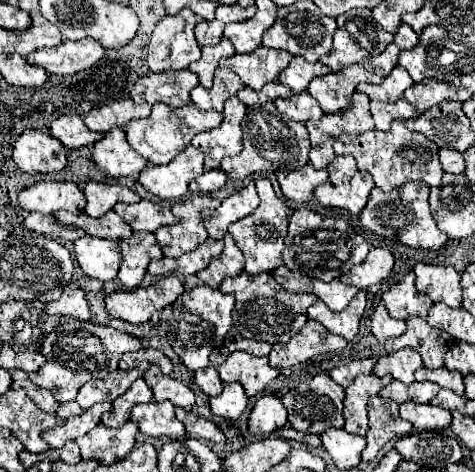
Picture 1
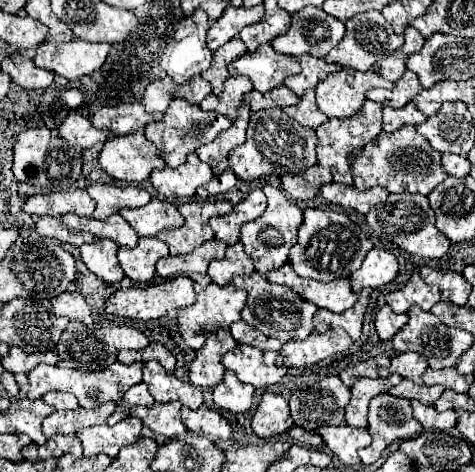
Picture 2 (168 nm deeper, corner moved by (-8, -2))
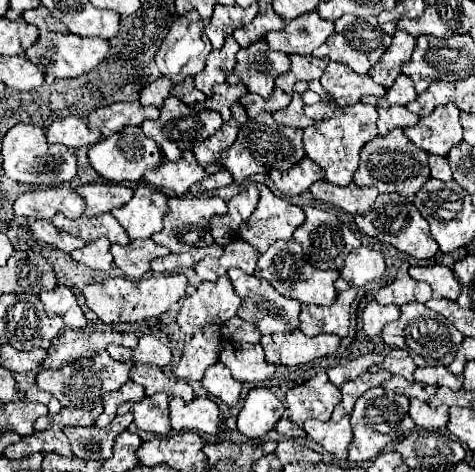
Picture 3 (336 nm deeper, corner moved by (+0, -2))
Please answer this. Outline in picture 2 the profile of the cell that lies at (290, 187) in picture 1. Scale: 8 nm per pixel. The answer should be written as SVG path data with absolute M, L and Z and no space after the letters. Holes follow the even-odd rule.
M312 165L312 169L304 169L304 173L296 173L296 175L286 173L280 179L282 179L282 187L290 193L290 197L300 201L300 199L314 199L318 189L324 183L332 181L332 175L322 165Z

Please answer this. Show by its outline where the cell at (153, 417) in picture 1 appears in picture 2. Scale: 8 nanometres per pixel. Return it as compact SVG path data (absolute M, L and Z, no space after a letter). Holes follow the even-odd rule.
M180 401L172 403L154 403L152 407L132 407L130 415L140 417L142 423L158 435L164 437L180 437L184 435L186 427L180 419Z

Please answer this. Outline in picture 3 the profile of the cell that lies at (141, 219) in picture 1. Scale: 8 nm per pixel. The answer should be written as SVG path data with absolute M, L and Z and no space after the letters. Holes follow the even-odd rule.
M140 185L128 205L112 209L112 215L126 229L130 239L148 239L162 229L162 221L168 215L168 197L148 185Z

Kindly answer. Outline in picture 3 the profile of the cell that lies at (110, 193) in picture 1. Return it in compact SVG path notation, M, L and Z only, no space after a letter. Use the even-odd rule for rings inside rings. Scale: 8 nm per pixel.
M88 183L80 185L76 191L86 201L86 217L96 217L116 207L122 207L134 195L134 189L118 183Z

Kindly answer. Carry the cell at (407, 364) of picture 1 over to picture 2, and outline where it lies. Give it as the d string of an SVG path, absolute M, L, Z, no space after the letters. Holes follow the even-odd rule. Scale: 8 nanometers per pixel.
M398 353L392 357L390 371L402 375L404 379L410 379L414 383L422 383L422 373L428 369L428 361L420 353Z

